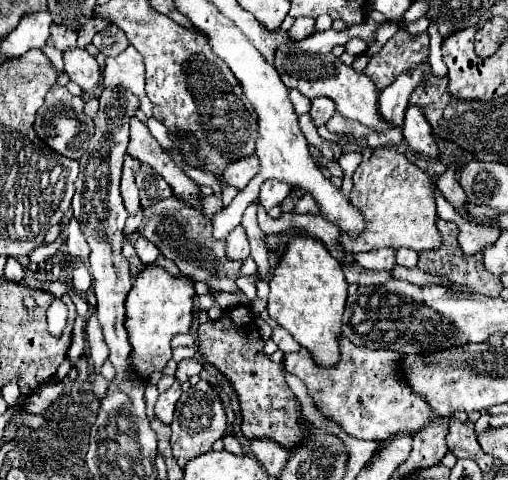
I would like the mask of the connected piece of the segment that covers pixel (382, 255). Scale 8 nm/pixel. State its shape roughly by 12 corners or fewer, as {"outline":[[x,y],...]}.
{"outline":[[375,249],[353,257],[371,271],[389,271],[395,249]]}

